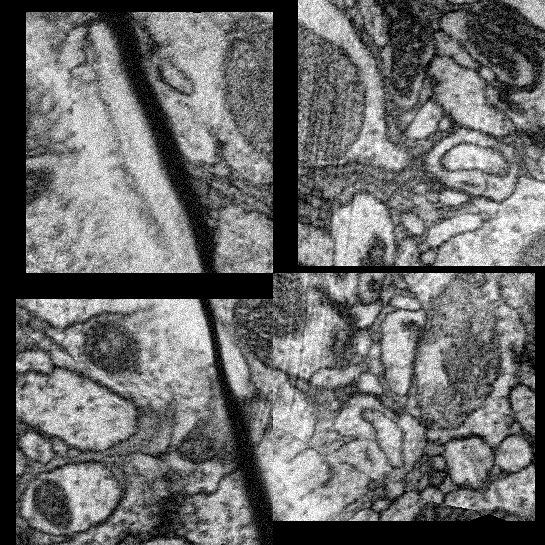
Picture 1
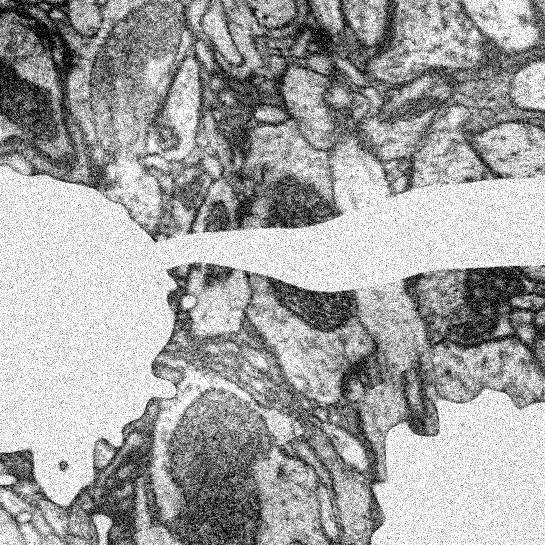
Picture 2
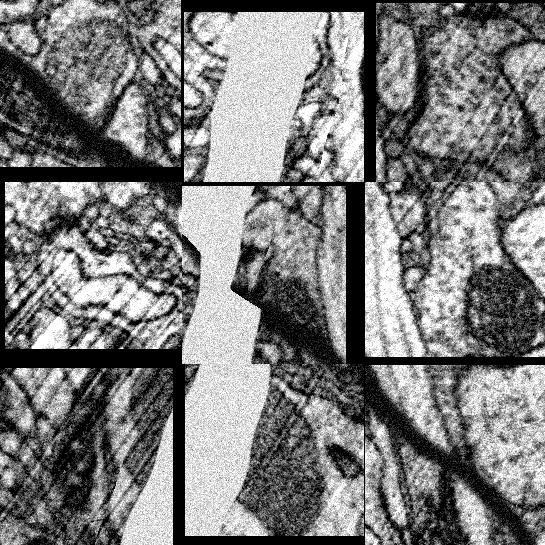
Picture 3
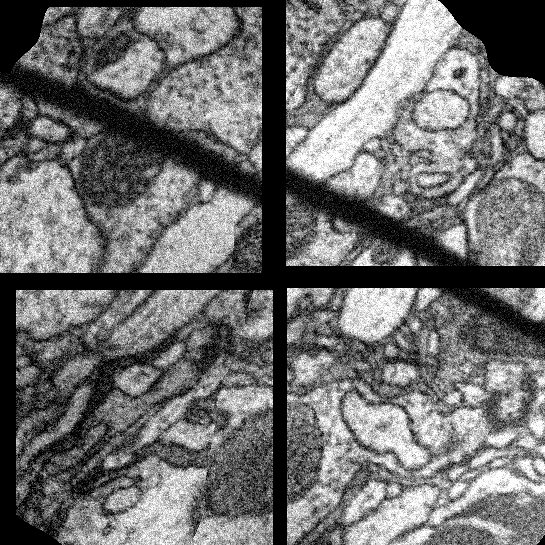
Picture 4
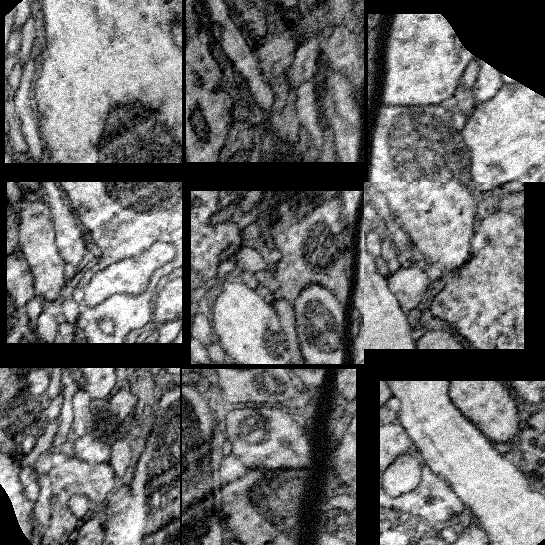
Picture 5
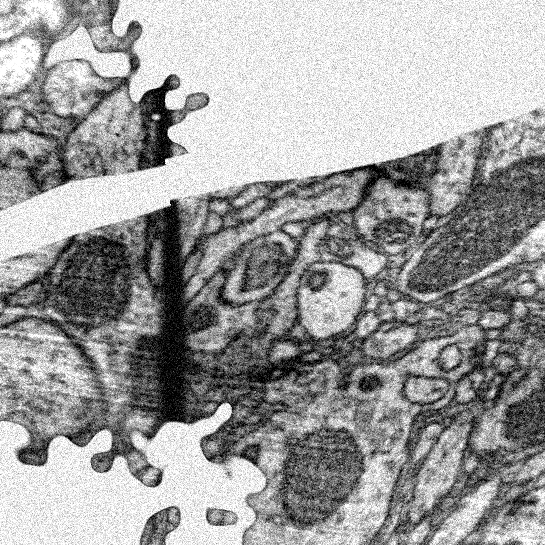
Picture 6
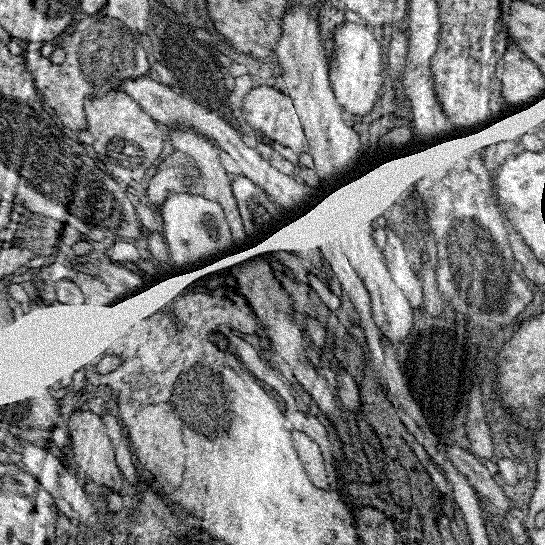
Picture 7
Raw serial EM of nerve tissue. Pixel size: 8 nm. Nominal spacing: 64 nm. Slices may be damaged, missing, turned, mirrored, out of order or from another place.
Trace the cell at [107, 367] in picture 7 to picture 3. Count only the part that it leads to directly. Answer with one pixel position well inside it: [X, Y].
[121, 293]

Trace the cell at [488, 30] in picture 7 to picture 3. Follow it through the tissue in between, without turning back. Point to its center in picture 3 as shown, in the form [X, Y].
[466, 112]

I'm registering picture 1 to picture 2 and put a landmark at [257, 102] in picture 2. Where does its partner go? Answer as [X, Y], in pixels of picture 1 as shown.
[330, 387]

